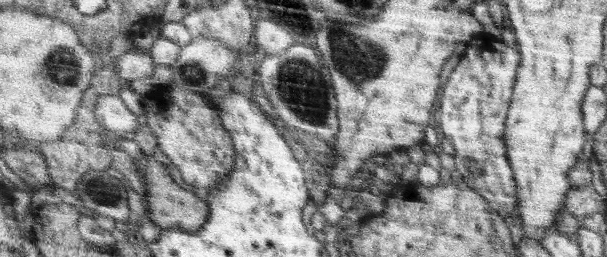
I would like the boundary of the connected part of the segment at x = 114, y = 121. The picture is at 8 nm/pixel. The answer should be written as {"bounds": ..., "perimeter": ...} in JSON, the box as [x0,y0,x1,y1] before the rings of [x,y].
{"bounds":[97,94,142,135],"perimeter":[[[105,94],[98,101],[97,118],[107,131],[119,135],[123,133],[136,133],[142,127],[139,125],[137,116],[127,107],[127,103],[121,99],[119,94]]]}

